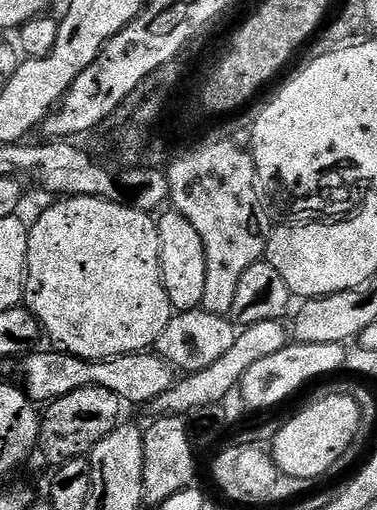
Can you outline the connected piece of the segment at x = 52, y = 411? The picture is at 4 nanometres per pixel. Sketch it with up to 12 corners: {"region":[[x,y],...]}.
{"region":[[86,386],[41,414],[38,453],[87,458],[120,425],[120,398]]}

